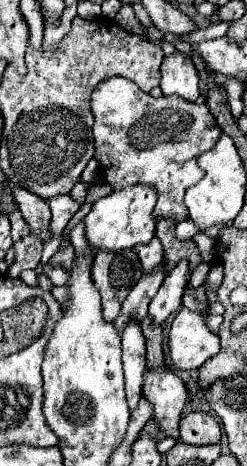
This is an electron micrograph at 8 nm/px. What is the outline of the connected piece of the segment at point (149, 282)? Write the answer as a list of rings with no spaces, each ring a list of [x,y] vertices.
[[[162,269],[156,273],[156,275],[144,275],[130,291],[130,295],[126,297],[126,301],[122,303],[122,311],[120,315],[116,317],[114,325],[116,325],[116,331],[122,333],[124,327],[130,323],[130,321],[136,321],[136,323],[142,323],[144,317],[148,315],[148,303],[152,301],[152,297],[156,295],[156,291],[160,289],[164,281],[164,273]]]

